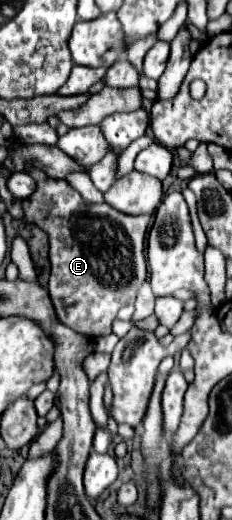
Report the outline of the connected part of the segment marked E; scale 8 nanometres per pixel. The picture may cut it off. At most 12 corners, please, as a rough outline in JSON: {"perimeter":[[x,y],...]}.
{"perimeter":[[30,169],[62,325],[112,333],[146,279],[150,215]]}

